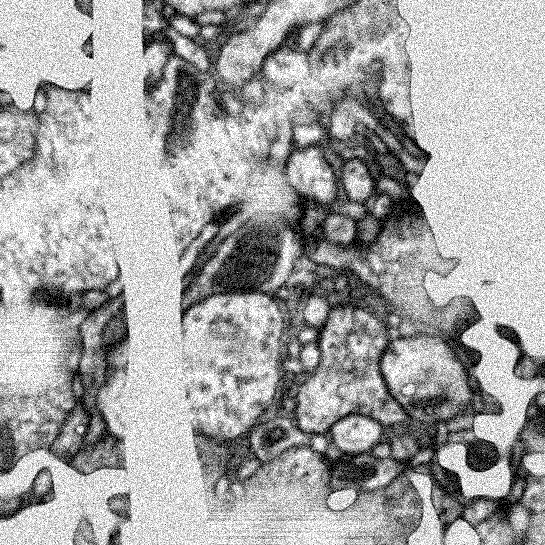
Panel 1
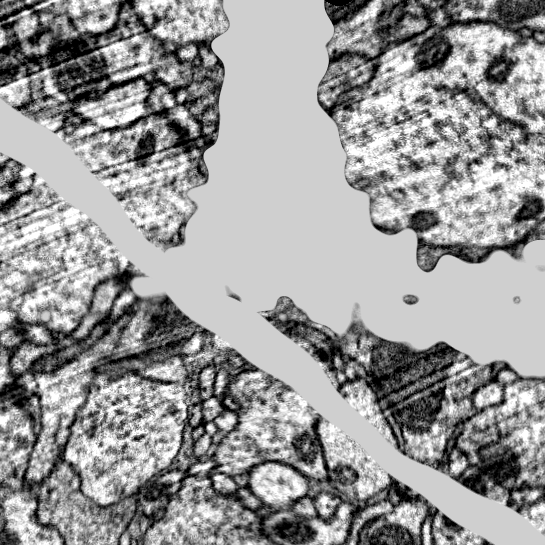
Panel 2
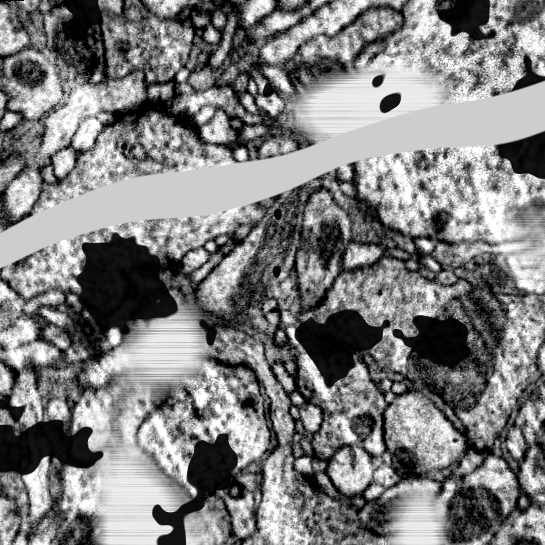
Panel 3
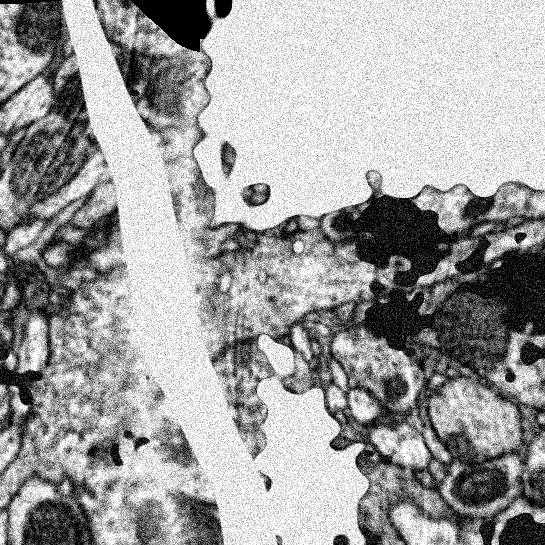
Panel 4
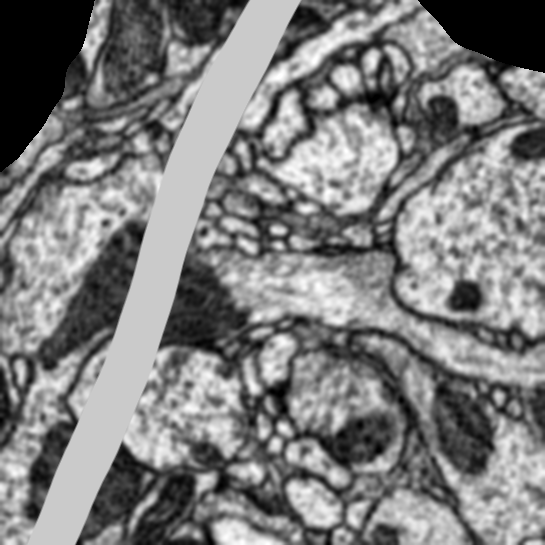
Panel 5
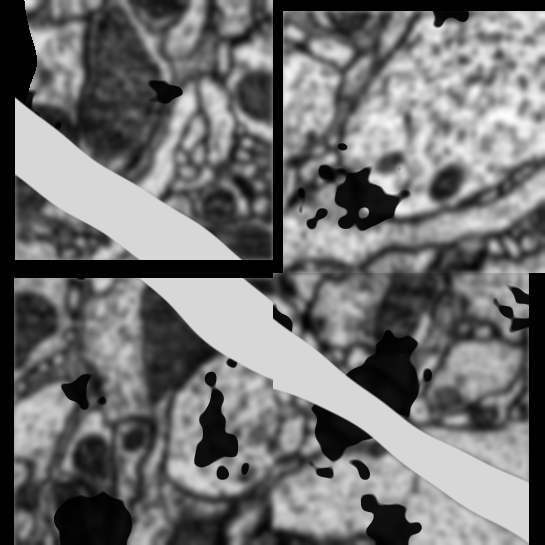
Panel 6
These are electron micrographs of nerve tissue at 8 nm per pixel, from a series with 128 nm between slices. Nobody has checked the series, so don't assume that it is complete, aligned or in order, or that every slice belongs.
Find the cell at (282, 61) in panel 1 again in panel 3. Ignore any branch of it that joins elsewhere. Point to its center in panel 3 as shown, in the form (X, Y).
(271, 105)

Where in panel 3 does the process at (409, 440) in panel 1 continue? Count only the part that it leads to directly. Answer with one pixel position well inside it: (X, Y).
(386, 476)

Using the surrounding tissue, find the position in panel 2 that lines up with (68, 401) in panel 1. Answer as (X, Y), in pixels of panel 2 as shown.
(35, 444)

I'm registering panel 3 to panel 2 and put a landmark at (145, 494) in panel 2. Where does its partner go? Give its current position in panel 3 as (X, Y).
(235, 491)

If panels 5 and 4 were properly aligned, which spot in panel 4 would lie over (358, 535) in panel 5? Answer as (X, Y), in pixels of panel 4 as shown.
(448, 457)

